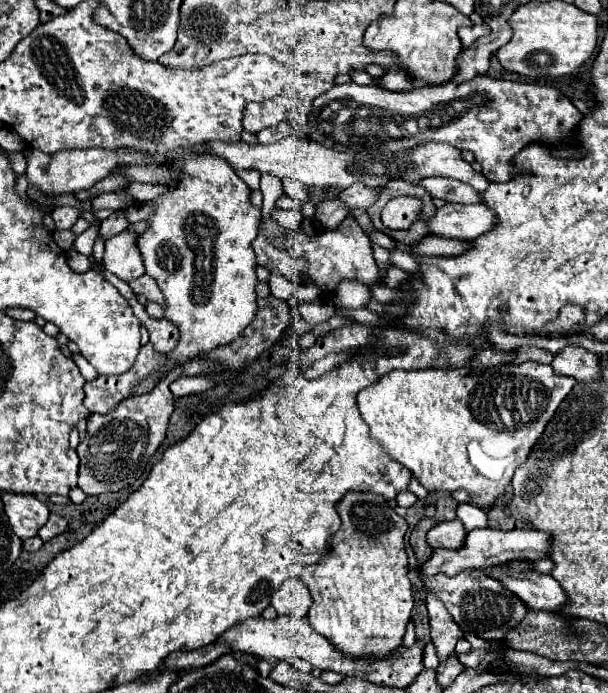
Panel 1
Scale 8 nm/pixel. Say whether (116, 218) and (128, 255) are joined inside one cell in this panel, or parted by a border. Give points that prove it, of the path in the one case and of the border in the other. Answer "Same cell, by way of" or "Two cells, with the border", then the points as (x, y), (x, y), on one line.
Two cells, with the border (105, 241), (107, 241), (107, 239), (111, 239), (111, 237), (115, 237), (115, 235), (118, 235), (123, 231), (128, 230)

